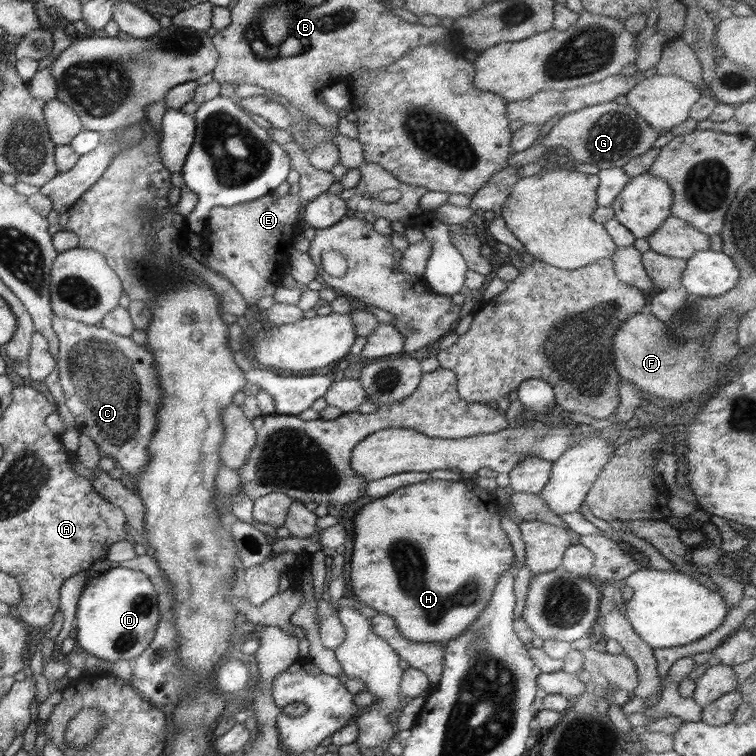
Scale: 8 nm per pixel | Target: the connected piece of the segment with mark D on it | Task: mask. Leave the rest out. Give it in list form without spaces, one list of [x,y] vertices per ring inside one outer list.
[[[113,567],[100,572],[83,588],[75,612],[76,636],[74,640],[84,653],[106,660],[109,664],[118,660],[130,661],[149,646],[158,624],[159,610],[156,593],[145,574],[137,569]]]

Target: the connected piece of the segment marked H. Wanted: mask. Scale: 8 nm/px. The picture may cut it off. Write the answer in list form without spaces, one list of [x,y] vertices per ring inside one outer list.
[[[429,478],[364,504],[353,518],[352,595],[377,613],[393,618],[397,631],[410,641],[445,645],[459,636],[487,607],[499,575],[514,564],[512,546],[500,528],[499,516],[487,512],[482,495],[477,497],[467,482]]]

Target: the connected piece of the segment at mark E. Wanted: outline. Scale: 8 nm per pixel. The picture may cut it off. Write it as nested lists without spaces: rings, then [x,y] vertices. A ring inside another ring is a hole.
[[[286,193],[279,197],[261,196],[229,208],[210,208],[202,233],[207,252],[205,266],[227,279],[249,305],[255,305],[263,296],[271,296],[280,286],[282,270],[287,266],[299,205],[297,195]]]

